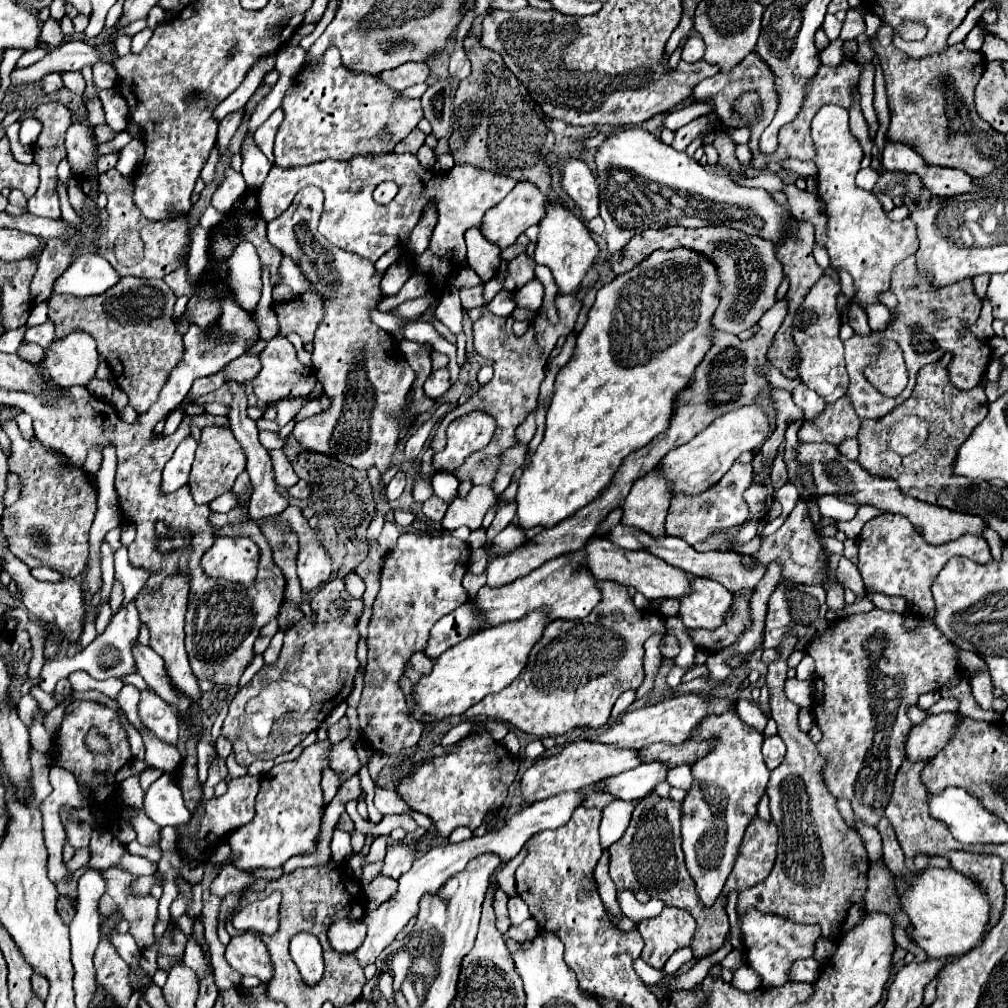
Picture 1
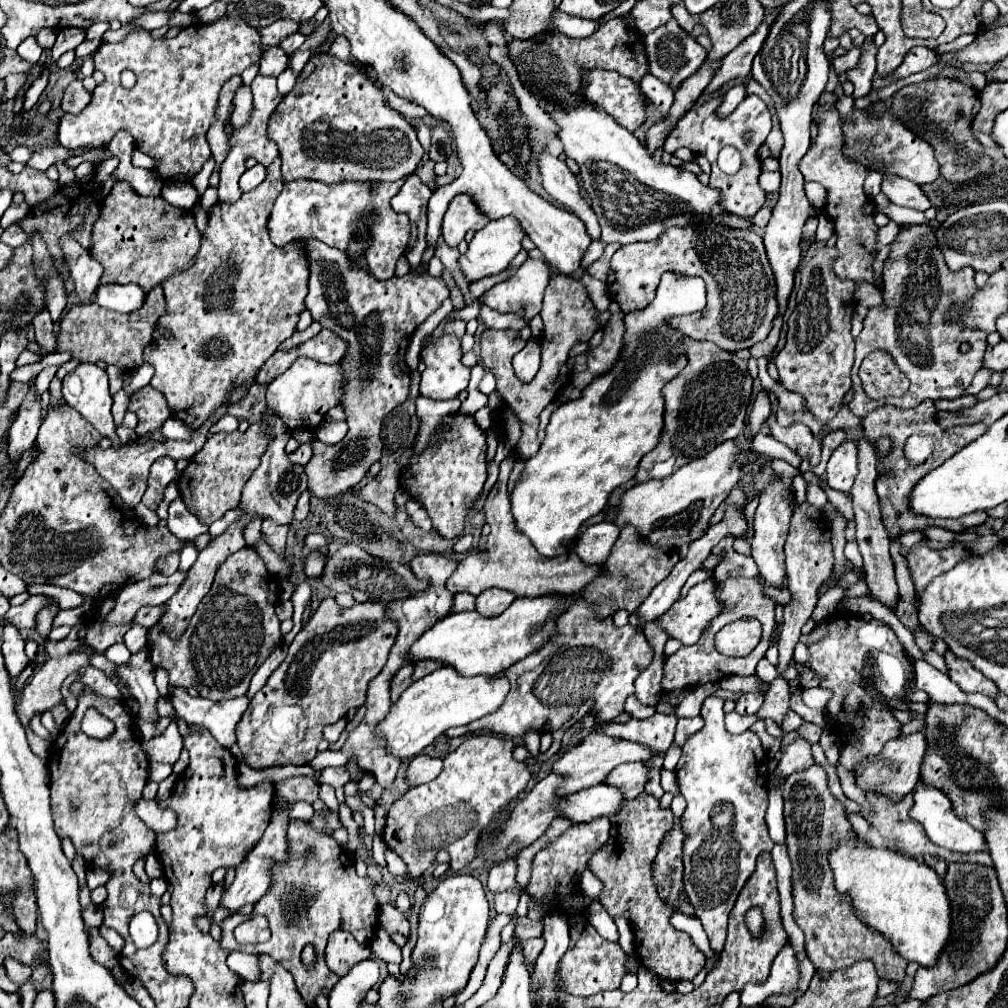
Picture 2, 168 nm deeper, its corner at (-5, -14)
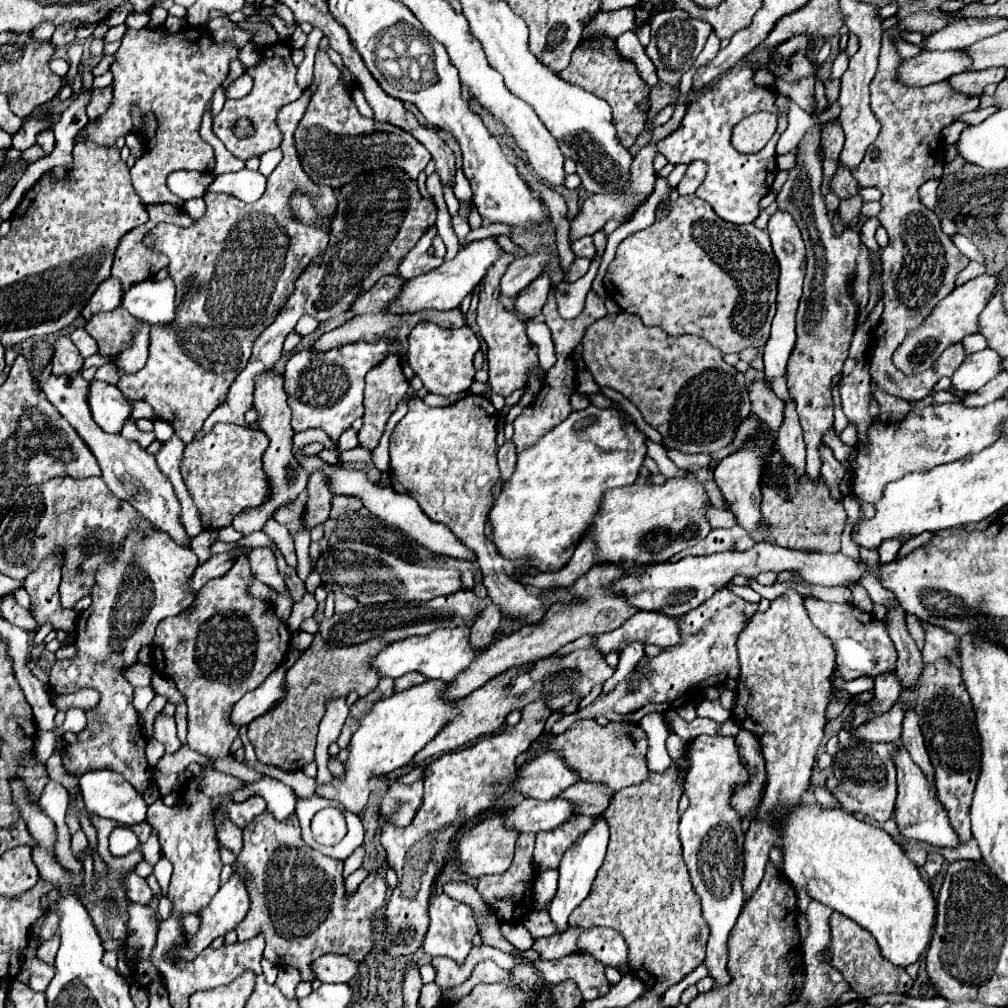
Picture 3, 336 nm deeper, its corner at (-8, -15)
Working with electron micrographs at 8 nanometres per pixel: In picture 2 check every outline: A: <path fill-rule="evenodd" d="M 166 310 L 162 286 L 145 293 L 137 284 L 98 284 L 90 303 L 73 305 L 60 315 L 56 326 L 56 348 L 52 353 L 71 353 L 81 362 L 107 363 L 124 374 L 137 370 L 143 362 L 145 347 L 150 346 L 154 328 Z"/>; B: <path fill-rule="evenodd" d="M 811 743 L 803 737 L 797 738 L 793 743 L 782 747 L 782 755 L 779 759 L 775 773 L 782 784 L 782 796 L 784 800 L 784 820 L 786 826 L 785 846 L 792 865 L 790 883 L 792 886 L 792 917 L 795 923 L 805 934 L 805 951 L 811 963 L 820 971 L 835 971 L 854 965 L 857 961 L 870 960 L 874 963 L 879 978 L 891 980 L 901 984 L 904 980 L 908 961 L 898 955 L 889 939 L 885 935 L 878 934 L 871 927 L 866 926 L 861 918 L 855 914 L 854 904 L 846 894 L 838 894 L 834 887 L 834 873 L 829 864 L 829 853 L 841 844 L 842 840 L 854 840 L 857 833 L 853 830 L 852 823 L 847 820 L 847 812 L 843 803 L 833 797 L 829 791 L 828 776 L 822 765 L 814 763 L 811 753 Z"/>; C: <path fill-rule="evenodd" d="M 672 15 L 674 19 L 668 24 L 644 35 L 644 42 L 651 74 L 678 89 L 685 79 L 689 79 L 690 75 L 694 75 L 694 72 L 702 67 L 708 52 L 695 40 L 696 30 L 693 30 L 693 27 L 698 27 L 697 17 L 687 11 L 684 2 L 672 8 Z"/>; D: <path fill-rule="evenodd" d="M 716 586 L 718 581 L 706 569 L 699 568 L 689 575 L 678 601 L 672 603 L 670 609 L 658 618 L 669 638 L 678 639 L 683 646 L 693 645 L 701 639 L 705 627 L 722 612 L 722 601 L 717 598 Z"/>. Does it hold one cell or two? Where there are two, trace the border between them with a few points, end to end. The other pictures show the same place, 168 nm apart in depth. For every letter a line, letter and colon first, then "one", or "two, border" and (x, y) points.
A: two, border (146, 293), (142, 304), (129, 312), (117, 312), (100, 306), (94, 301), (92, 302)
B: two, border (814, 764), (796, 770), (781, 779)
C: two, border (674, 17), (675, 21), (686, 32), (694, 34)
D: two, border (711, 577), (697, 582), (684, 597), (679, 599)

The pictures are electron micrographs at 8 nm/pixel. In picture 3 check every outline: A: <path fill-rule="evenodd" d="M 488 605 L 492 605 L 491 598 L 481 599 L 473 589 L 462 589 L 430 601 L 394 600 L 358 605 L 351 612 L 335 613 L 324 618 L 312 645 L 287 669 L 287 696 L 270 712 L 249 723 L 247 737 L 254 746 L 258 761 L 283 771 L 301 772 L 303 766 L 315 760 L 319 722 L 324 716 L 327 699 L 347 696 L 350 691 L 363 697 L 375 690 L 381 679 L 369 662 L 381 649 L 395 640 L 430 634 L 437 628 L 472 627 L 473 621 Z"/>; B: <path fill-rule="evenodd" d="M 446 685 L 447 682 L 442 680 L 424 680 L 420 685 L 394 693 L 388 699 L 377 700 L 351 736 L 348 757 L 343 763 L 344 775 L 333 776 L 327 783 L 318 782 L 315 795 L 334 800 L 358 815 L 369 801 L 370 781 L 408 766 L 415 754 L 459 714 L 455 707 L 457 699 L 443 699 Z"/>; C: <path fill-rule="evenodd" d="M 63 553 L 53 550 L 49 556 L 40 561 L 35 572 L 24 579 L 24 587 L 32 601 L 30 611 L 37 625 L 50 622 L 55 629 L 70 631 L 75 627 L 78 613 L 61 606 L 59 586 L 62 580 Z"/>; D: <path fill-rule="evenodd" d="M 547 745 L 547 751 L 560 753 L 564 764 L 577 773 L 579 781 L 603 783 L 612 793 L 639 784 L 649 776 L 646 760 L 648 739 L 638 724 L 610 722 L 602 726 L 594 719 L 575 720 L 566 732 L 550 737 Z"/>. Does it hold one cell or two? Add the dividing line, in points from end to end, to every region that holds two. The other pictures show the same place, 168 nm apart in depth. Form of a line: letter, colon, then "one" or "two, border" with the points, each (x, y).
A: one
B: one
C: one
D: one

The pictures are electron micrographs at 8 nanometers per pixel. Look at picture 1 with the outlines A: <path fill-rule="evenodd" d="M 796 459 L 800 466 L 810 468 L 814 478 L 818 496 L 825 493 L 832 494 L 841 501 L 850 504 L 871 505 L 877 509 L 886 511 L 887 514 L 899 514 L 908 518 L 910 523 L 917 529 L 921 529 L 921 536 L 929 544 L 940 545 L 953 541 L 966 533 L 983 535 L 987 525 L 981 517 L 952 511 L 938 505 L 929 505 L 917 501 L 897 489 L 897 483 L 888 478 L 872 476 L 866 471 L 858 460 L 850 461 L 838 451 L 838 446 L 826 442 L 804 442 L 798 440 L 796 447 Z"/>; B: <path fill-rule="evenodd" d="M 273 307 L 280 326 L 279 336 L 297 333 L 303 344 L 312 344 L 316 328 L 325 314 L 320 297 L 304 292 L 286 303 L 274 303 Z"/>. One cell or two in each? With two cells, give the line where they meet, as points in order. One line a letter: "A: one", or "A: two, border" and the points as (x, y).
A: one
B: one

